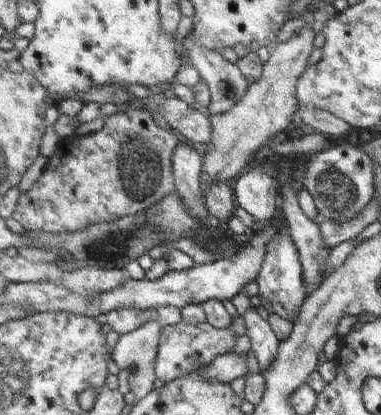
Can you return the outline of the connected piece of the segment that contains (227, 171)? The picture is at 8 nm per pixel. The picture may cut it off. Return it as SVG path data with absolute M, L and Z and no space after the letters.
M312 22L306 24L302 30L298 30L290 40L277 43L272 47L270 60L267 60L264 73L258 82L249 85L249 93L242 98L234 110L226 114L210 114L212 122L212 140L208 144L208 151L204 157L204 169L202 170L202 194L204 202L207 202L208 190L217 182L228 182L232 178L238 178L242 170L248 166L254 152L258 152L272 136L278 132L288 133L296 120L298 98L296 90L300 77L306 72L310 56L314 52L314 34Z

